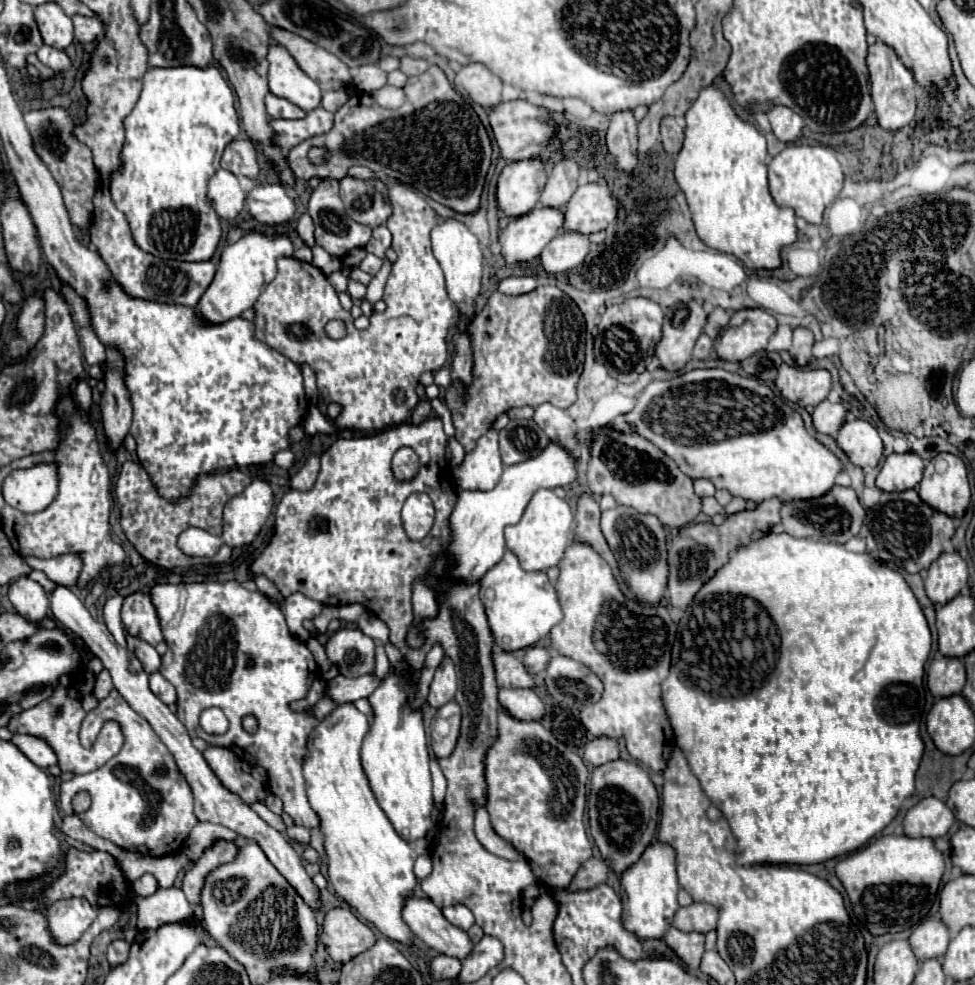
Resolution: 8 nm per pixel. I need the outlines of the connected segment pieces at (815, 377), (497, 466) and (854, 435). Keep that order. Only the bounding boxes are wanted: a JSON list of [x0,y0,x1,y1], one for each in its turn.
[[774,363,832,407],[454,429,502,491],[836,419,882,467]]

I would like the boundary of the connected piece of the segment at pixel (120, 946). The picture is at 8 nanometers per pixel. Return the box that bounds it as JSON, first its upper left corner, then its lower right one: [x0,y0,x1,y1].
[106,939,130,967]

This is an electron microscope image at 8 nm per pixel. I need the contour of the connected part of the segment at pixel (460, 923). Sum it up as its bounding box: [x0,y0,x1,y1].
[444,905,474,931]

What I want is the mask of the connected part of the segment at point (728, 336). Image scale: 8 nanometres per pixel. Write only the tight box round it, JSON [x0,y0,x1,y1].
[714,309,776,361]

